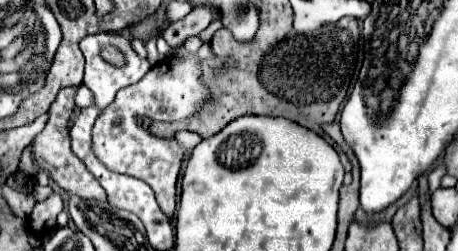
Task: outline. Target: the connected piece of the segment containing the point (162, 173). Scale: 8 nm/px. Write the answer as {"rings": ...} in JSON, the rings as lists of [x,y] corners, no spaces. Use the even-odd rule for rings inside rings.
{"rings":[[[167,56],[163,62],[153,66],[139,82],[121,88],[115,100],[99,114],[93,126],[93,152],[95,156],[113,172],[129,174],[147,182],[161,206],[161,210],[171,218],[175,212],[177,176],[181,170],[183,148],[175,138],[157,138],[143,128],[141,120],[149,118],[153,122],[175,122],[189,118],[201,110],[209,100],[209,88],[199,80],[199,60],[197,58],[173,58]]]}

